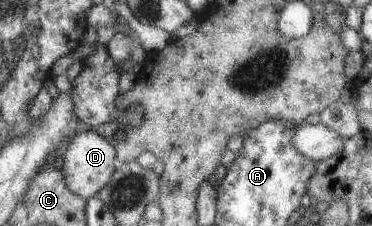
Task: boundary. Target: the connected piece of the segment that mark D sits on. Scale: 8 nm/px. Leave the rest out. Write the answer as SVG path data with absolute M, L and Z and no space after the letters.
M93 127L76 133L72 137L64 149L63 159L64 164L61 169L63 169L68 186L86 200L95 198L112 180L113 174L120 166L116 146Z

